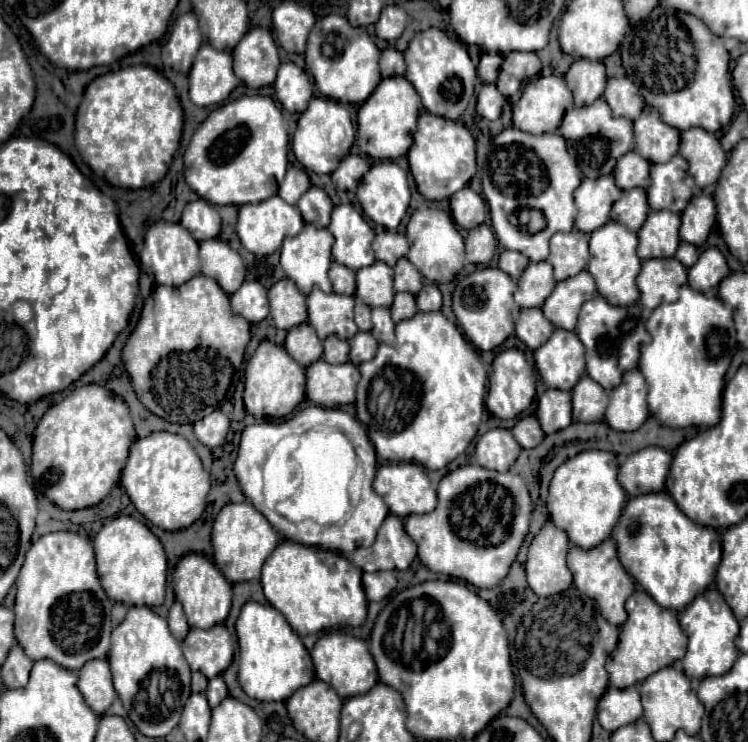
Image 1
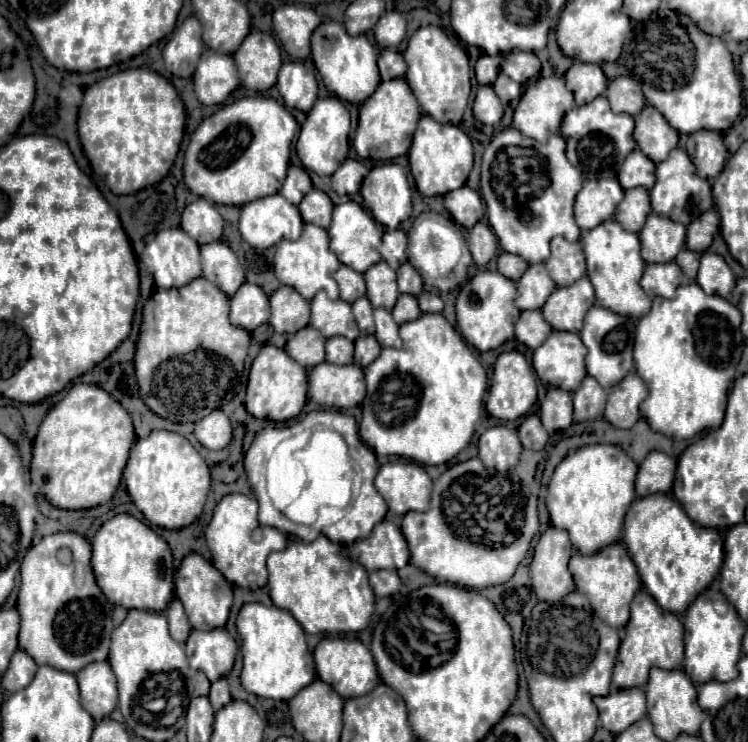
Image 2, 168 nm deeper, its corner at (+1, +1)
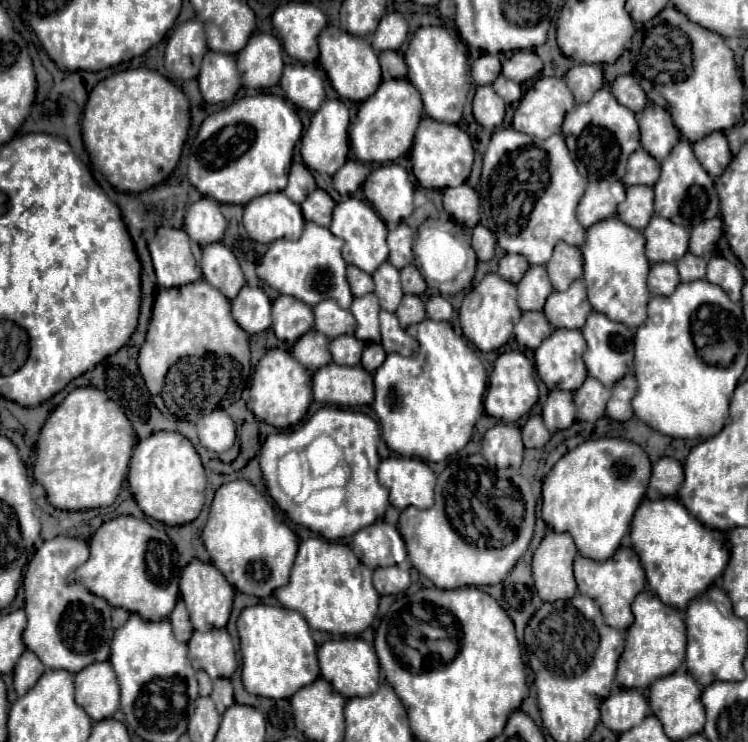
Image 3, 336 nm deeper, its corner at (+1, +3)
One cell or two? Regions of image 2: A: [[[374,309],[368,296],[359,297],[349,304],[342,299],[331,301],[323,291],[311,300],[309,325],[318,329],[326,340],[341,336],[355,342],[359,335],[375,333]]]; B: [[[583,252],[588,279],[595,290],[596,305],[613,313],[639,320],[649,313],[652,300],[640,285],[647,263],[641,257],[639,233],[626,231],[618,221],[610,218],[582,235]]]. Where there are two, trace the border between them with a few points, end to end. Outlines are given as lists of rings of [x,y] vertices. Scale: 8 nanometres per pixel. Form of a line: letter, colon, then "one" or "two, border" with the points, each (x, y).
A: two, border (351, 304), (351, 311), (360, 334)
B: one

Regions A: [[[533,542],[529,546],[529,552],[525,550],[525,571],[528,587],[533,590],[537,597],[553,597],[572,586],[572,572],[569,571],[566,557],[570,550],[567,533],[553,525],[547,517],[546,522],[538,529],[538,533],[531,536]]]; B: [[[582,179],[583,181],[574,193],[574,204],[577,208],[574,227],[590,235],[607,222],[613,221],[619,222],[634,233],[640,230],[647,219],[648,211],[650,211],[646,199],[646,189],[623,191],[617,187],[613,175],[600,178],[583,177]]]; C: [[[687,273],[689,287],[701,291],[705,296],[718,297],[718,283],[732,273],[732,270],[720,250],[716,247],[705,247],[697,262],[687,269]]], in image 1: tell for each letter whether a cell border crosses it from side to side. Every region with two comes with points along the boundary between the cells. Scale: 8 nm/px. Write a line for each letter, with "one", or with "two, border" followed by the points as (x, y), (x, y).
A: one
B: two, border (623, 191), (611, 206), (610, 220)
C: one

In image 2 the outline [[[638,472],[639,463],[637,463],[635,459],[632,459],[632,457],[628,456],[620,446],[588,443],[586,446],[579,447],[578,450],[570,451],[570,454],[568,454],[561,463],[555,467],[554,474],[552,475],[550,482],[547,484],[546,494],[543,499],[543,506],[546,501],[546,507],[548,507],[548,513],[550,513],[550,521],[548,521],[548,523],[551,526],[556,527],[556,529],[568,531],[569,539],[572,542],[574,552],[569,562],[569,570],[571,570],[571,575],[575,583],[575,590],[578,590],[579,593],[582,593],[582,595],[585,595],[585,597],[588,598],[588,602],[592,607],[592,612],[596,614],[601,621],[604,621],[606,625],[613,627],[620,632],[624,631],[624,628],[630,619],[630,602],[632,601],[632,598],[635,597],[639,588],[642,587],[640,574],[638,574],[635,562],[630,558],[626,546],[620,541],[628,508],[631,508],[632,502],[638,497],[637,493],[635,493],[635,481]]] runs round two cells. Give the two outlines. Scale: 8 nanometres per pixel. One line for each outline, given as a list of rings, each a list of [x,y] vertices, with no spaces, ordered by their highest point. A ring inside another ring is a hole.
[[[588,443],[578,450],[570,451],[570,454],[555,467],[554,474],[546,487],[543,506],[546,501],[550,513],[548,523],[556,529],[568,531],[574,551],[583,555],[592,556],[604,547],[619,542],[628,508],[631,508],[632,502],[638,497],[635,493],[638,472],[639,463],[618,445]]]
[[[614,542],[592,556],[574,551],[569,562],[569,570],[575,583],[575,590],[588,598],[592,612],[609,627],[624,631],[630,619],[630,602],[642,584],[635,562],[630,558],[623,542]]]

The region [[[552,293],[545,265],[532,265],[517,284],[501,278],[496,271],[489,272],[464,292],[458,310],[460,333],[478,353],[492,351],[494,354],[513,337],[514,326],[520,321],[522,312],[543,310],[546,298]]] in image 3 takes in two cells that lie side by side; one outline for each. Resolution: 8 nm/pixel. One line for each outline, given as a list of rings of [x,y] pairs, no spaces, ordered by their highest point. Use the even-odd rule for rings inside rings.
[[[532,265],[517,283],[517,307],[521,311],[540,311],[546,298],[553,293],[552,282],[545,265]]]
[[[496,271],[489,272],[464,292],[458,310],[460,333],[478,353],[492,351],[494,354],[513,337],[514,326],[520,321],[522,312],[517,307],[517,284],[501,278]]]

